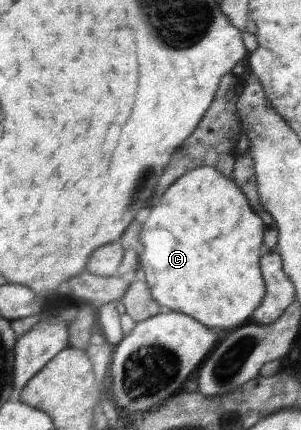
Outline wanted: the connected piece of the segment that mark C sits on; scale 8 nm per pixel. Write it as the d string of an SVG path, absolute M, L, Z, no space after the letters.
M201 165L188 170L182 177L179 177L179 180L176 180L167 188L167 192L163 196L159 197L159 202L150 208L146 214L146 218L147 220L143 222L143 228L140 230L140 241L143 245L143 252L139 254L139 262L143 272L145 272L146 282L149 285L153 298L163 306L164 310L188 314L195 318L196 321L202 322L205 326L212 329L235 330L240 326L253 322L252 314L266 293L262 271L259 270L259 257L263 255L261 248L263 244L264 222L258 214L254 213L247 197L233 178L226 177L216 168L207 165Z

